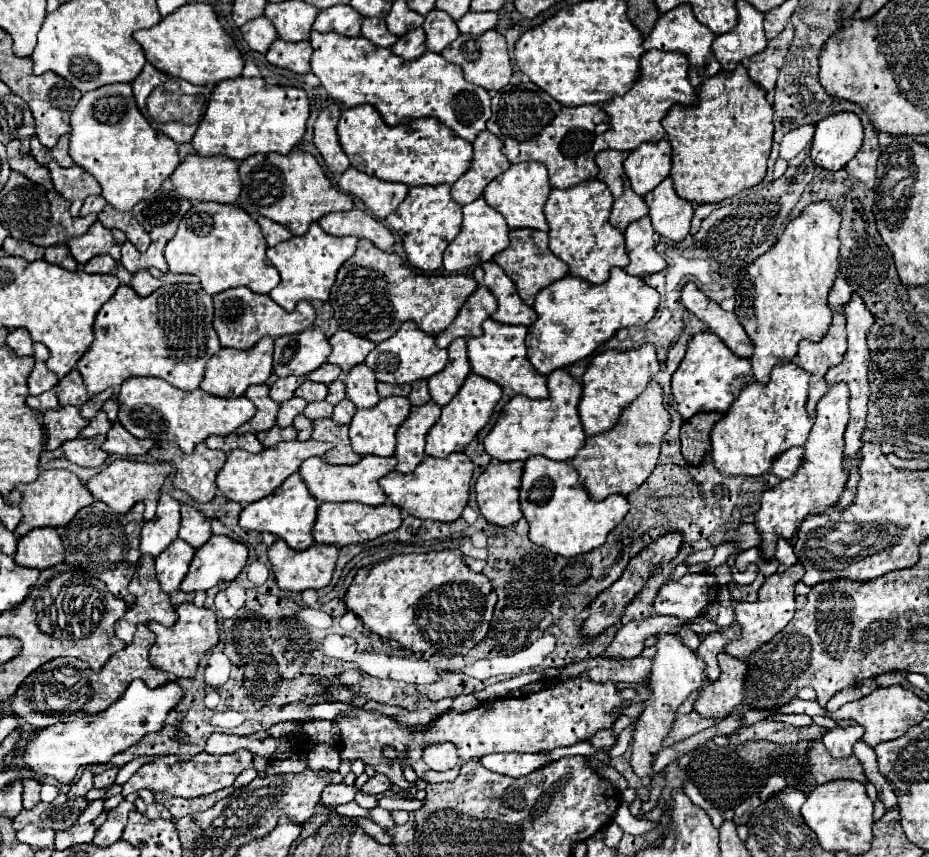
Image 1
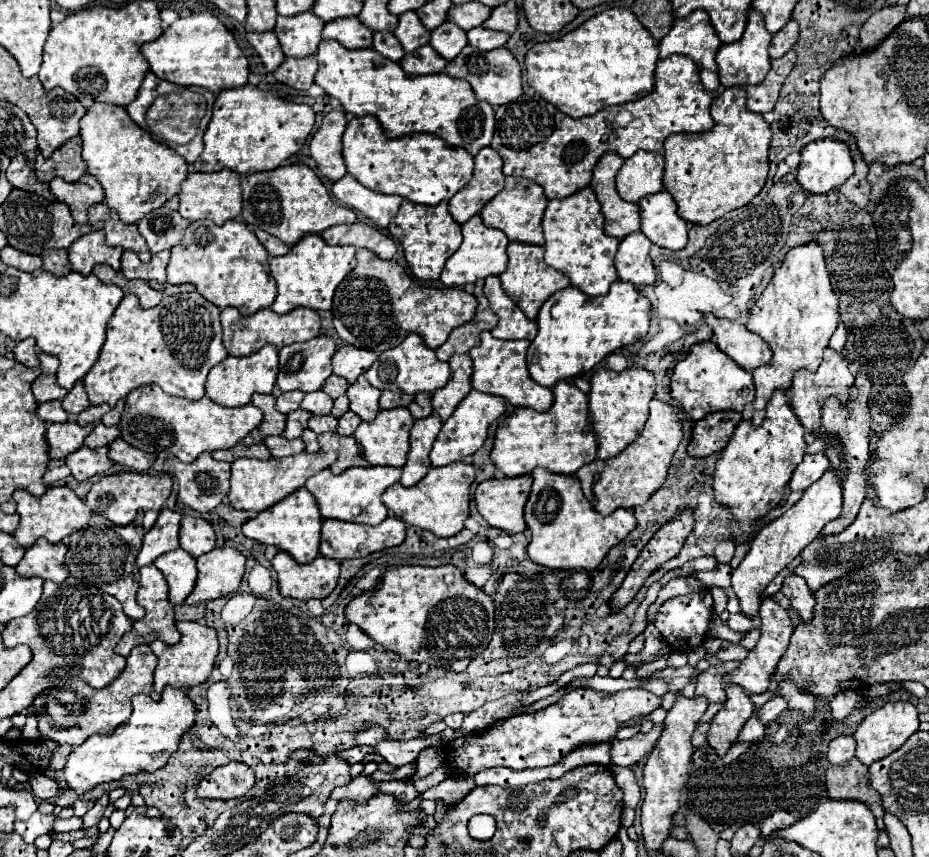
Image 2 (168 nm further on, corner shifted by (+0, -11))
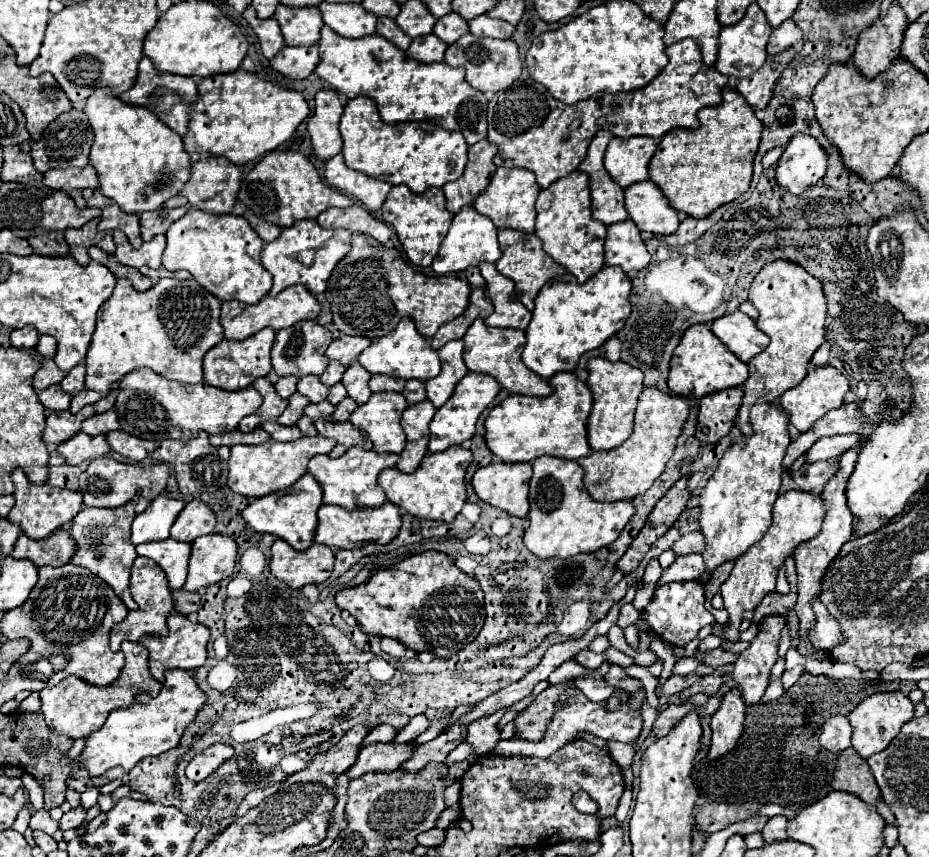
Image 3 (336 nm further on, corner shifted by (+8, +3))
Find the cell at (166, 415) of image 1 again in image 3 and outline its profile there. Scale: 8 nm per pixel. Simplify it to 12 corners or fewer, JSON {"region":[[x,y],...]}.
{"region":[[138,368],[120,380],[120,430],[180,440],[236,430],[262,396],[180,384]]}

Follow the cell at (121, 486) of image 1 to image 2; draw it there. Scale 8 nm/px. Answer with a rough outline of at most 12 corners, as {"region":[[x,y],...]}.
{"region":[[102,476],[86,496],[94,514],[118,526],[144,510],[154,526],[172,476]]}

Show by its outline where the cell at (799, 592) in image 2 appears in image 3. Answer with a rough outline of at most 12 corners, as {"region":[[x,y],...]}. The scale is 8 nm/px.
{"region":[[818,598],[808,638],[818,654],[828,656],[842,638],[840,626],[832,620]]}

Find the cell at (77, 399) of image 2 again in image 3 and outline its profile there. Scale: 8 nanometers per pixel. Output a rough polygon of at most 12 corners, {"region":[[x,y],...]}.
{"region":[[80,362],[60,382],[66,394],[84,390],[86,368]]}

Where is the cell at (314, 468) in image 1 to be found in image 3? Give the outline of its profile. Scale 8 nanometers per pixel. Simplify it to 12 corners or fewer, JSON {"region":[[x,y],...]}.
{"region":[[352,446],[336,460],[316,454],[308,472],[324,504],[378,508],[376,478],[398,454]]}

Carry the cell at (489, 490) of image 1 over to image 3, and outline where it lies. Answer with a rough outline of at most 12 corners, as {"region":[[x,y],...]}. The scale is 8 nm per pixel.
{"region":[[532,464],[474,472],[478,498],[512,516],[528,514]]}

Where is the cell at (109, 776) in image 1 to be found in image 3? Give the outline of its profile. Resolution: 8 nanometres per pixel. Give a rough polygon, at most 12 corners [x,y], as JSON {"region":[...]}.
{"region":[[84,806],[72,808],[60,818],[60,828],[78,828],[86,818]]}

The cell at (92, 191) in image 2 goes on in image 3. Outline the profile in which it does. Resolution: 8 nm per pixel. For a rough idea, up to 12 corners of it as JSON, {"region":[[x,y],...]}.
{"region":[[86,168],[48,170],[44,184],[64,190],[86,208],[84,188],[98,188],[98,174]]}

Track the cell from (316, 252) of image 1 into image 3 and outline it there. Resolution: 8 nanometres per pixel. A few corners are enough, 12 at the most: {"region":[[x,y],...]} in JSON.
{"region":[[296,220],[264,244],[268,296],[326,290],[350,250],[348,230]]}

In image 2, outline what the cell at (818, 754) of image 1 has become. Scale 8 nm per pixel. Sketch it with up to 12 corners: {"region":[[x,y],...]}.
{"region":[[858,758],[830,766],[826,776],[832,800],[864,802],[884,816],[880,794],[868,782]]}

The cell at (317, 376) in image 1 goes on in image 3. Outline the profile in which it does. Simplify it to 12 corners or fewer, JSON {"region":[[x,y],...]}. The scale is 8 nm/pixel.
{"region":[[330,362],[320,380],[326,386],[334,386],[342,380],[344,366]]}

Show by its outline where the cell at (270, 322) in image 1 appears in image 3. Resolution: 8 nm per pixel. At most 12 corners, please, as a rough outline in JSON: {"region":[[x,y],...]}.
{"region":[[290,286],[258,304],[222,302],[228,340],[276,332],[320,314],[304,286]]}

